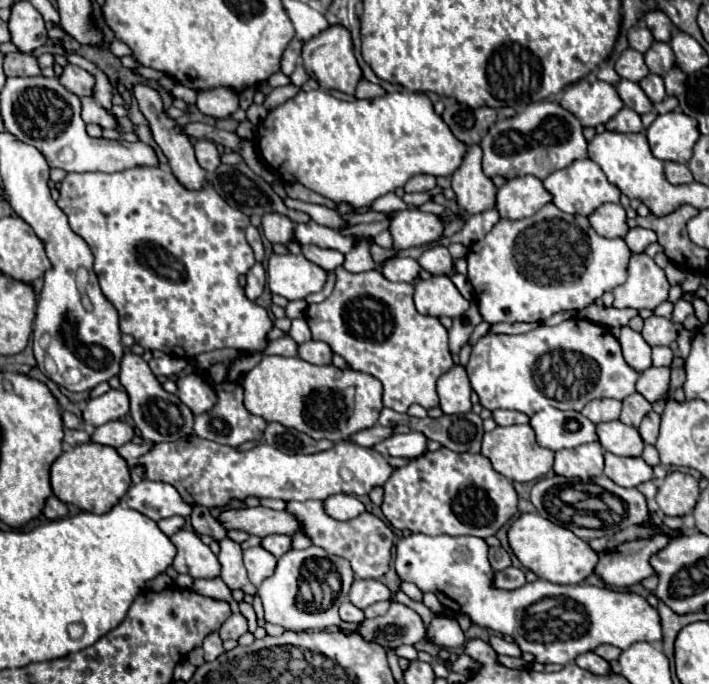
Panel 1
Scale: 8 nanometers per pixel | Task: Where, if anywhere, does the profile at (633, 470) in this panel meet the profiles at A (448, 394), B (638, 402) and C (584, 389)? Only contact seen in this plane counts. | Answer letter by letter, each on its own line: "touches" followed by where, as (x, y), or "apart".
A: apart
B: apart
C: apart

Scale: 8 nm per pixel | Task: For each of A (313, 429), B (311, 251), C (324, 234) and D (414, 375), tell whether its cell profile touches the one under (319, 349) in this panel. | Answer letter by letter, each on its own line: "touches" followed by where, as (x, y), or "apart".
A: touches (311, 362)
B: apart
C: apart
D: touches (324, 343)

